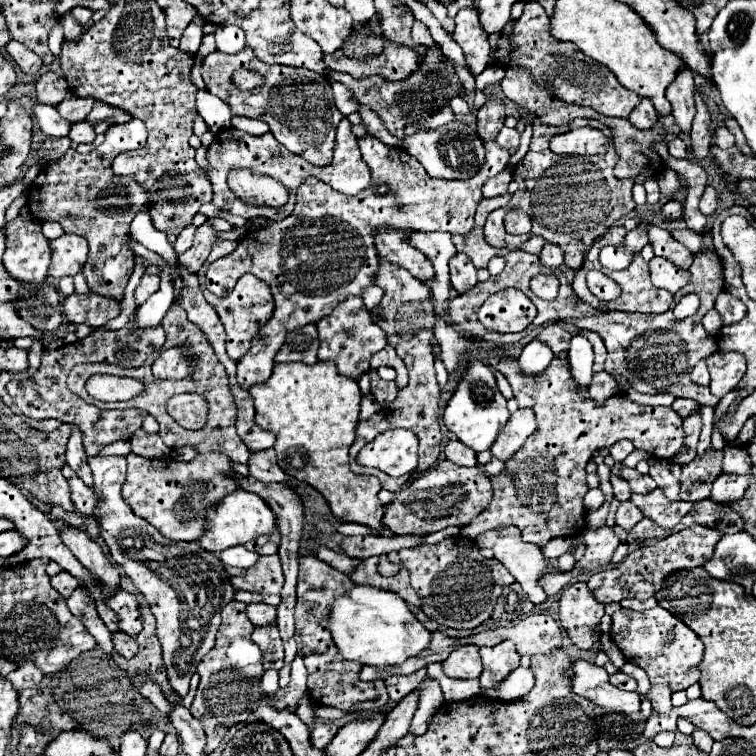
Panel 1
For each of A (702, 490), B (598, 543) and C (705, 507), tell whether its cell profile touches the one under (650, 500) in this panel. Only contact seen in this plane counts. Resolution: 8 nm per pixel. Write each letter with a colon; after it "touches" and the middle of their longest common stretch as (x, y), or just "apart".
A: touches (686, 501)
B: apart
C: touches (687, 513)

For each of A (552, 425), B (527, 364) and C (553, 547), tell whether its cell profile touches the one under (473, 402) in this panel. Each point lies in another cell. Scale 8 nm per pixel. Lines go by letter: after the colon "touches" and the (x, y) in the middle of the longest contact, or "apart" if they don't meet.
A: touches (489, 365)
B: apart
C: apart

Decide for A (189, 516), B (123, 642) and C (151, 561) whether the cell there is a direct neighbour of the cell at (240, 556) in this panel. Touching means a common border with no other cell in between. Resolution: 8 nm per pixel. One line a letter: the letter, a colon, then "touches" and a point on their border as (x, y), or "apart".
A: apart
B: apart
C: touches (221, 560)

